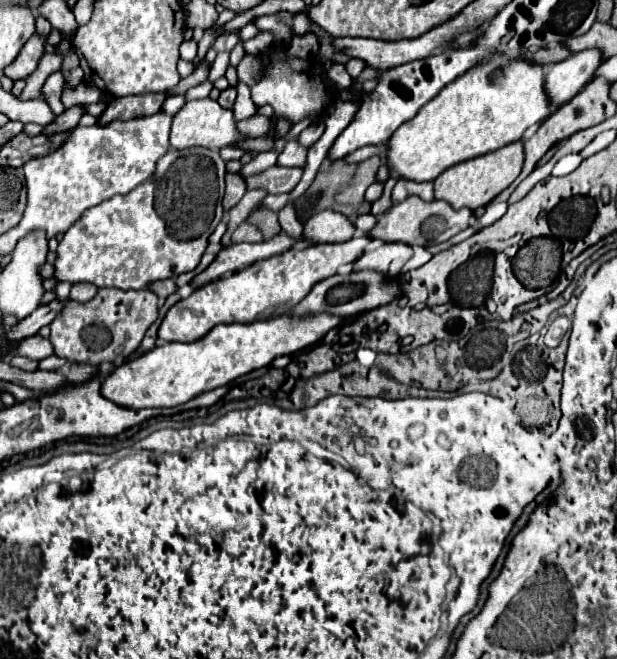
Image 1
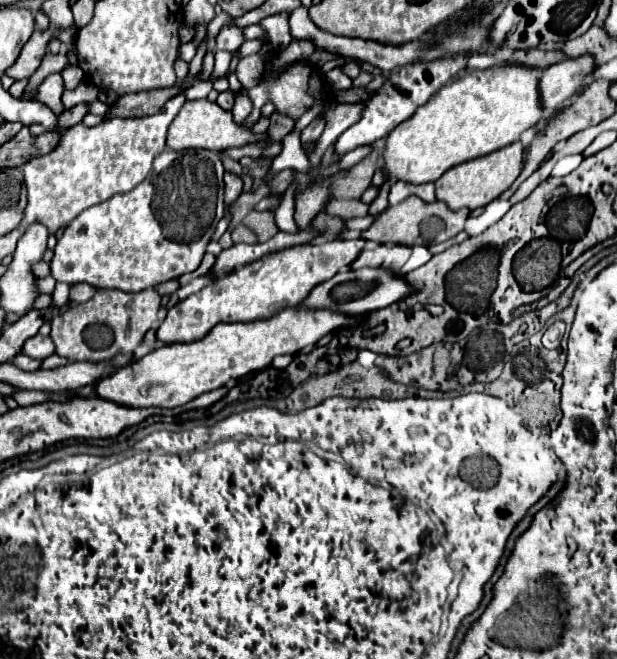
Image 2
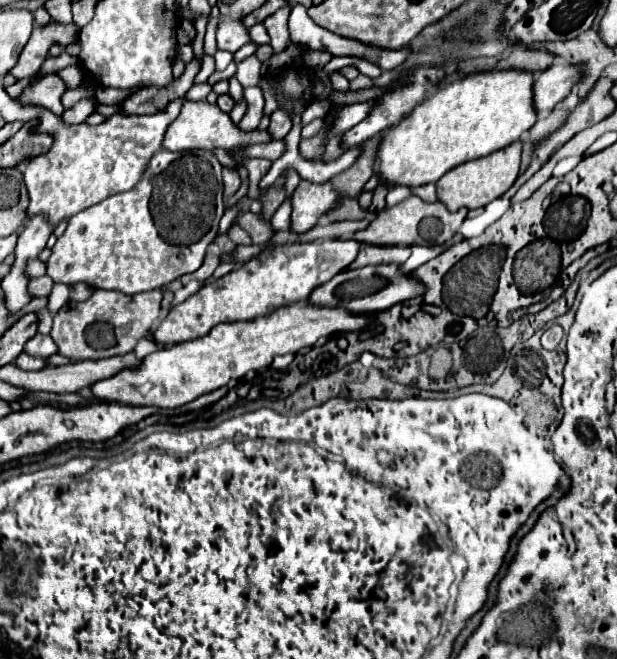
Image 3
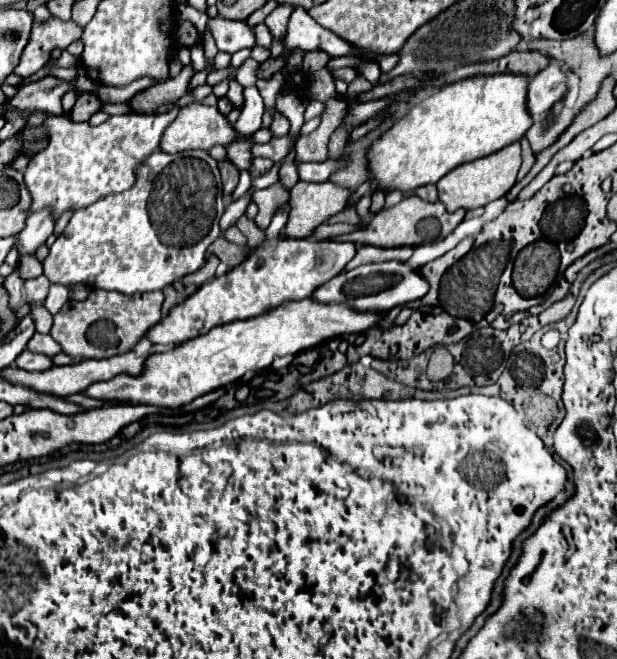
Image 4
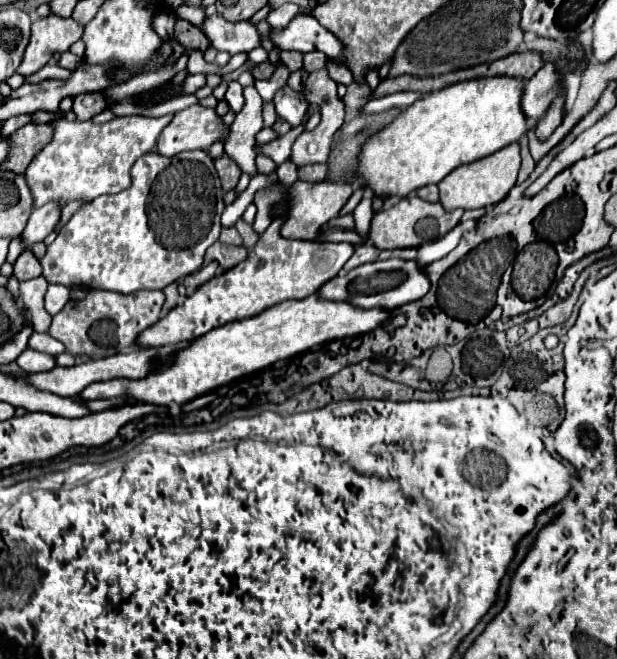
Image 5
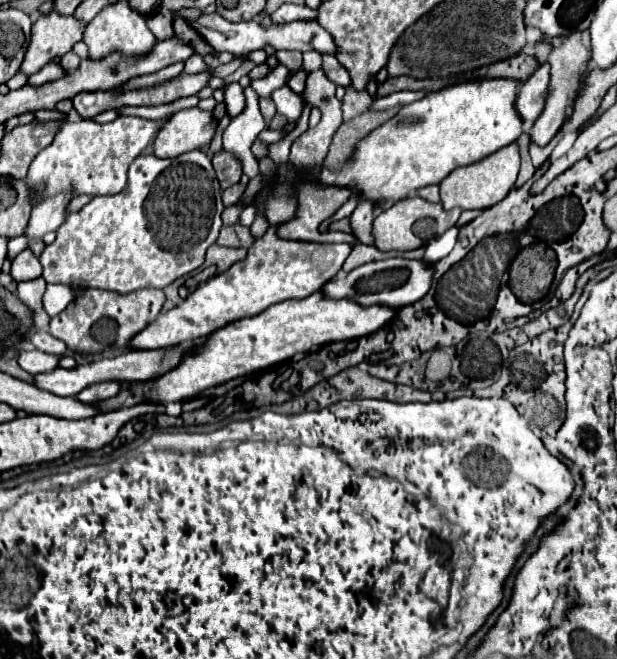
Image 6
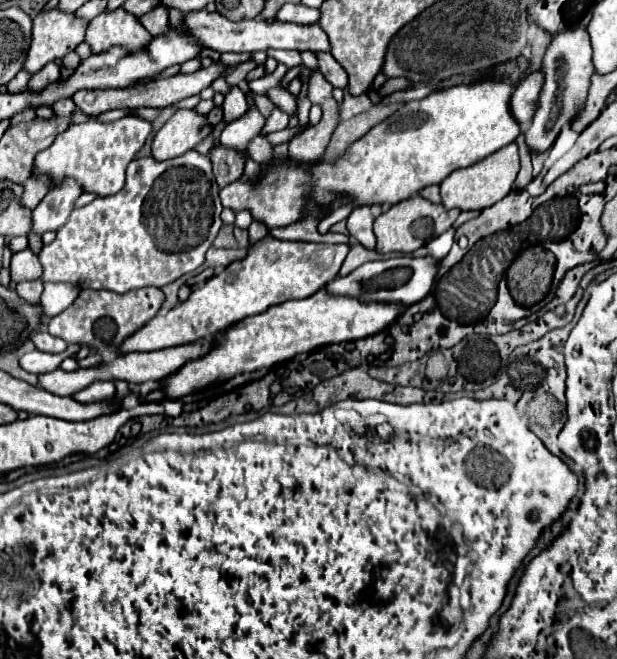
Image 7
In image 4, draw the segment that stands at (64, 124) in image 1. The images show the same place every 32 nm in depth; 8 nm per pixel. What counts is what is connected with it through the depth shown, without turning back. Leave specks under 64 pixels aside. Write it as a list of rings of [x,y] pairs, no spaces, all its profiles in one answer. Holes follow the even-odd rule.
[[[92,92],[92,94],[82,94],[82,96],[76,100],[74,108],[72,108],[70,112],[66,112],[64,116],[66,116],[68,120],[72,120],[72,122],[86,122],[94,112],[100,110],[100,106],[102,106],[102,102],[96,98],[94,92]]]

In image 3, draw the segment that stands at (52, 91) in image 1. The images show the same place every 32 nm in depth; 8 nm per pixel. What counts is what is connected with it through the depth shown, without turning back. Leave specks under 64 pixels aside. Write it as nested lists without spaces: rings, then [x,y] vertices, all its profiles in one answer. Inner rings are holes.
[[[48,74],[48,76],[40,78],[36,84],[26,86],[20,96],[20,102],[44,106],[50,112],[54,112],[56,116],[60,116],[64,112],[64,106],[60,102],[60,96],[64,94],[64,90],[66,90],[64,80],[60,80],[58,74]]]

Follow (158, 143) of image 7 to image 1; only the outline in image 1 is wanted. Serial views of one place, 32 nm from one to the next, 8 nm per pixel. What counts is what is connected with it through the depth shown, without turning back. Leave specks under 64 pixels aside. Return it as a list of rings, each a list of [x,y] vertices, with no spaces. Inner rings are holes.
[[[202,98],[194,102],[186,102],[180,112],[174,116],[172,130],[170,130],[170,144],[174,148],[192,148],[192,146],[204,146],[204,148],[224,148],[234,142],[238,142],[242,136],[236,130],[236,120],[232,116],[232,110],[222,108],[212,98]]]

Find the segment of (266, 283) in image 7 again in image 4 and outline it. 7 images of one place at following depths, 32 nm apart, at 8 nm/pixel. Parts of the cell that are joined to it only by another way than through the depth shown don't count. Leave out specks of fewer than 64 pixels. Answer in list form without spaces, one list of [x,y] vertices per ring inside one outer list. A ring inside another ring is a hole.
[[[286,202],[276,210],[270,226],[266,228],[266,240],[256,248],[252,256],[248,256],[228,274],[202,284],[192,296],[174,306],[160,324],[148,330],[148,340],[152,344],[176,346],[210,332],[218,324],[256,318],[270,312],[272,308],[278,308],[284,302],[310,298],[318,286],[340,274],[352,260],[352,256],[356,256],[354,242],[280,240],[278,234],[282,232],[282,224],[288,222],[288,212],[290,204]]]

